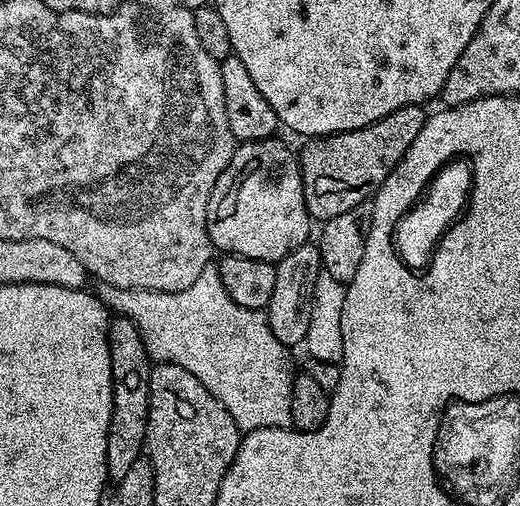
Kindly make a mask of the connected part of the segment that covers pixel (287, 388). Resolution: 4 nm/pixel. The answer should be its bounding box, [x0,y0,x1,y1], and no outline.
[92,262,296,434]

